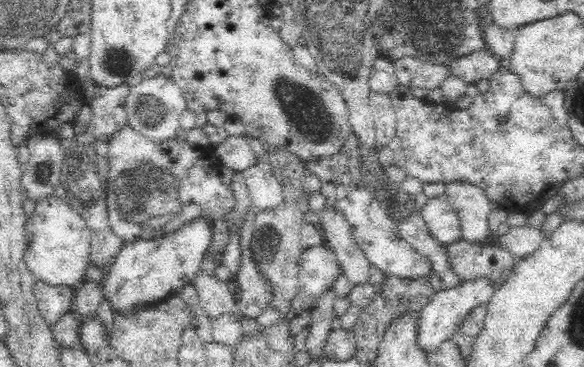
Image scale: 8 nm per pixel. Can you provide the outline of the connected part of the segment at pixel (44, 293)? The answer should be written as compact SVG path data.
M37 280L34 295L43 320L50 326L59 322L64 314L73 312L75 289L71 286L50 285Z

